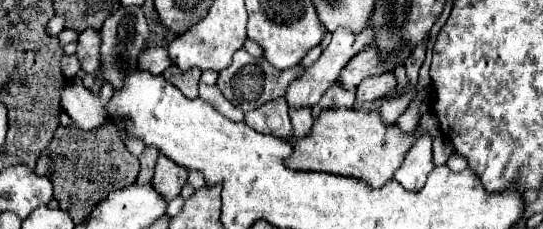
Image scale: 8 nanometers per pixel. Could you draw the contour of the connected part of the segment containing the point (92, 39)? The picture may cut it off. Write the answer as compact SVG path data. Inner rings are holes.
M83 31L77 41L77 57L81 61L81 69L87 73L97 73L99 69L99 49L101 49L101 31Z

